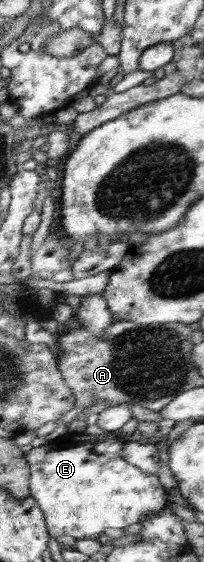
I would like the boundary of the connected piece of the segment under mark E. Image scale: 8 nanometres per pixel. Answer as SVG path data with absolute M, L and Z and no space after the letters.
M119 430L100 435L67 433L58 440L32 448L26 453L30 467L30 496L44 511L49 535L55 539L71 535L76 539L97 539L105 529L124 529L145 519L149 513L159 513L167 506L166 491L155 475L145 475L141 469L121 456L127 435Z

